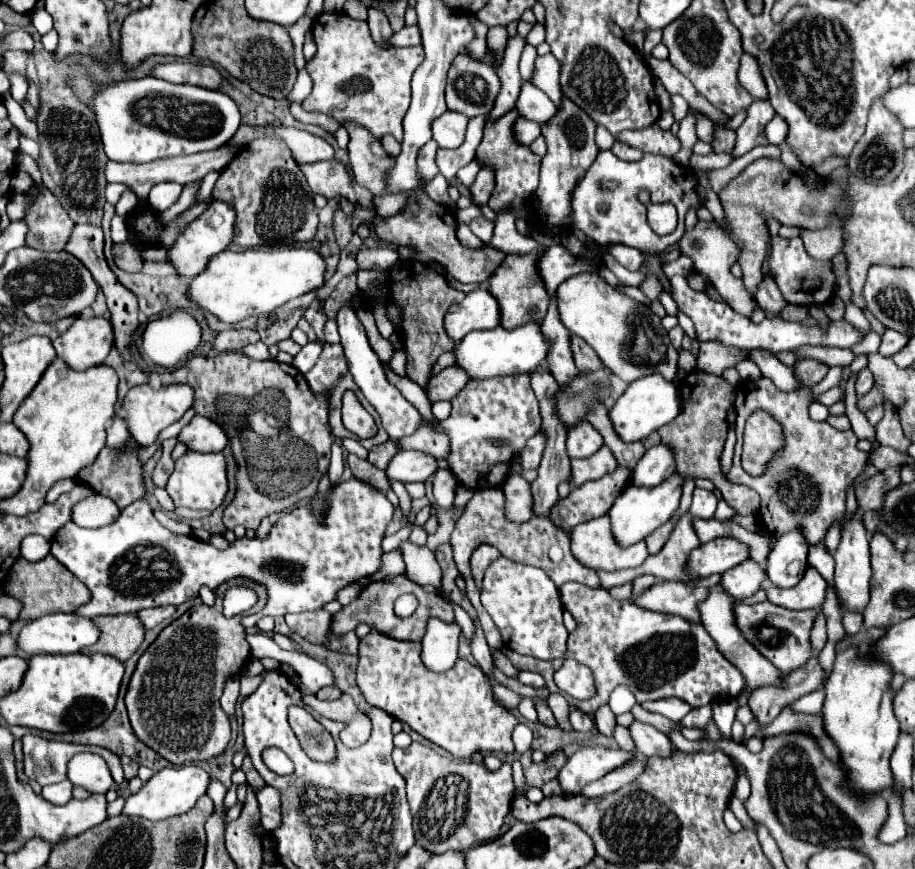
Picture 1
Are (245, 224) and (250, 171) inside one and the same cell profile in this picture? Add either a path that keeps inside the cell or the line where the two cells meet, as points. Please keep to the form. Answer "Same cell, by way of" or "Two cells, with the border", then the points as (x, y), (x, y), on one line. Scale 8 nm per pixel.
Same cell, by way of (244, 222), (253, 208)

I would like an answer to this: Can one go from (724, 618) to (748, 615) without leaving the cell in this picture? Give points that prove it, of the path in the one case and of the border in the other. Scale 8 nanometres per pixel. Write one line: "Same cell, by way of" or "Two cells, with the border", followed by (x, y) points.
Two cells, with the border (737, 603), (735, 605), (736, 622), (746, 640), (752, 646), (755, 646), (760, 651), (760, 654), (768, 658), (776, 668), (785, 673)

